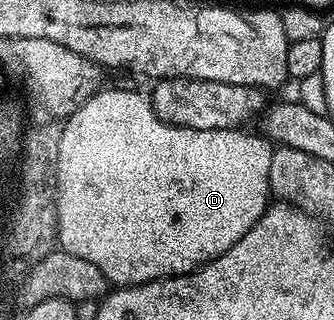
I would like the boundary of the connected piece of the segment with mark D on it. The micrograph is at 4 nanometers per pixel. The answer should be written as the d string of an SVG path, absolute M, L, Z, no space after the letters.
M105 87L87 98L73 111L64 122L59 139L59 155L57 156L57 188L55 190L55 208L57 211L57 241L60 248L71 255L79 255L79 259L87 259L87 263L95 263L99 271L117 287L144 285L147 281L160 281L163 277L182 277L185 273L195 273L201 266L214 261L219 255L231 251L261 216L265 214L271 201L269 191L269 172L271 171L272 144L266 143L260 136L251 137L236 129L216 129L215 131L199 131L178 125L168 125L160 121L153 110L153 102L144 92L117 90Z

